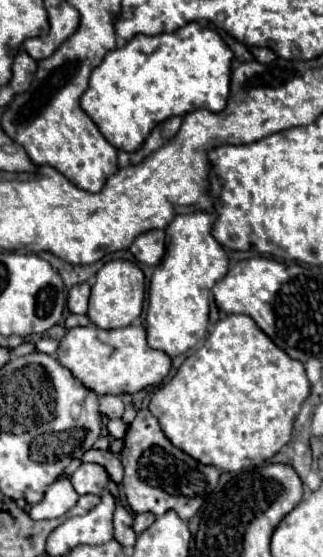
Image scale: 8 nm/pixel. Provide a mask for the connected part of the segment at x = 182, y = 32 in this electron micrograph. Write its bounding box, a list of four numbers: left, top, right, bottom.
[80,22,232,152]

